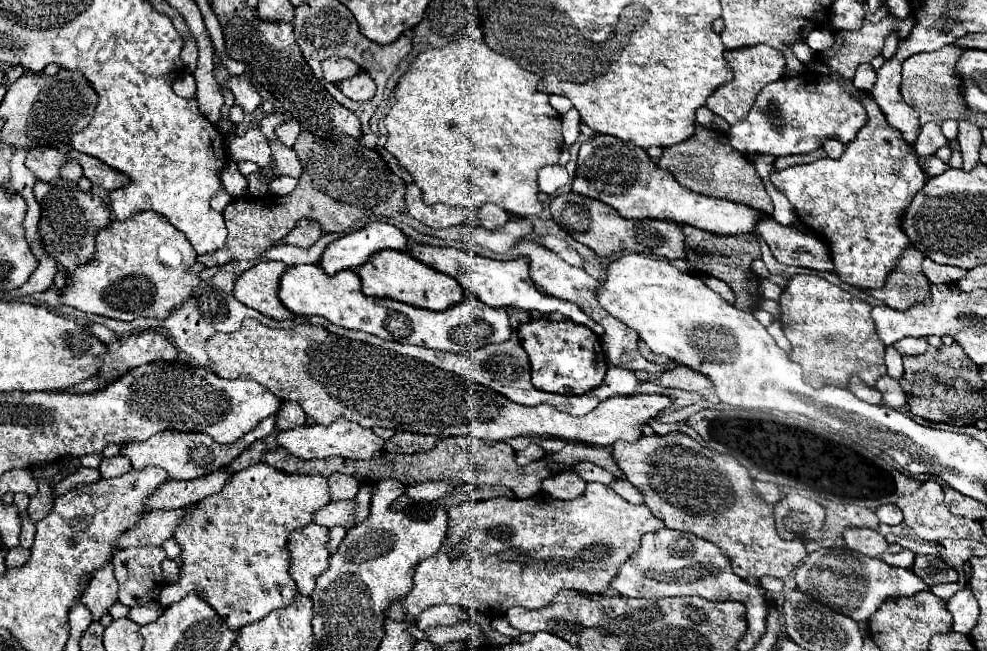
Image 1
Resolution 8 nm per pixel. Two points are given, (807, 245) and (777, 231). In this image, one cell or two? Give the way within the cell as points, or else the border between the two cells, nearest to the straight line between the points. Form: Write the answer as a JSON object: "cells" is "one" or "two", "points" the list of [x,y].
{"cells":"one","points":[[792,239]]}

